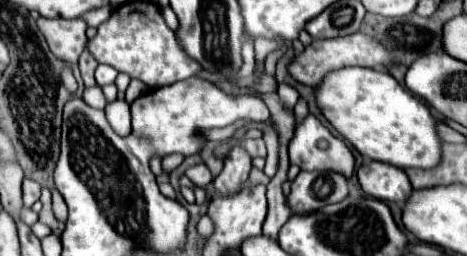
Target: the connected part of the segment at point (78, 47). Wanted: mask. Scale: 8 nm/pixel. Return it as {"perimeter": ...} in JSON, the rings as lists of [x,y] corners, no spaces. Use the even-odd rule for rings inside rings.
{"perimeter":[[[39,18],[37,26],[43,32],[55,56],[59,56],[65,62],[79,60],[79,54],[85,50],[87,44],[87,36],[85,36],[87,26],[83,20]]]}

